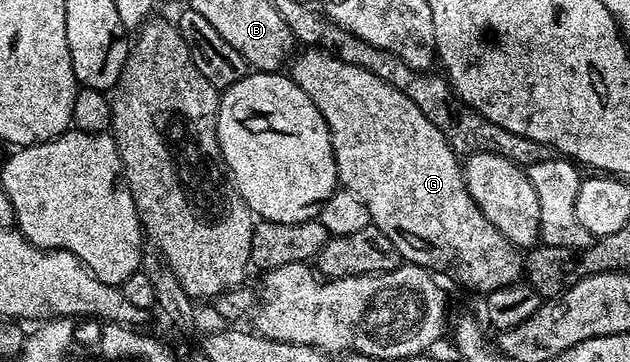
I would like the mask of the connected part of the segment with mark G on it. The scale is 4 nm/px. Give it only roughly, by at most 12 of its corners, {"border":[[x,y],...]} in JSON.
{"border":[[315,47],[291,62],[339,184],[401,258],[481,295],[521,250],[444,130]]}

